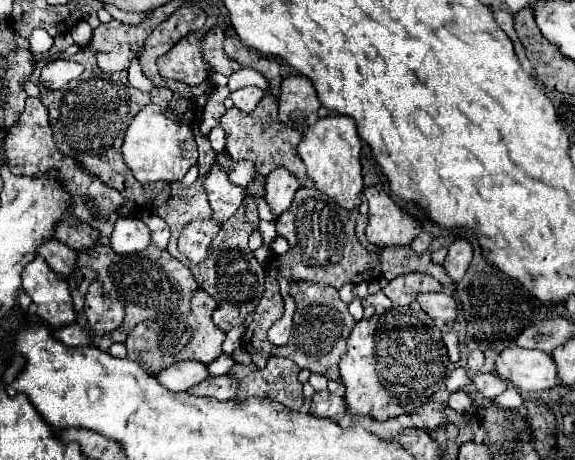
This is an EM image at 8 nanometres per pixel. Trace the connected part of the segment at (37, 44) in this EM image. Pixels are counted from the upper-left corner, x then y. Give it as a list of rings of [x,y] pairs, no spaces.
[[[34,29],[30,35],[32,53],[46,53],[52,47],[52,37],[44,29]]]

